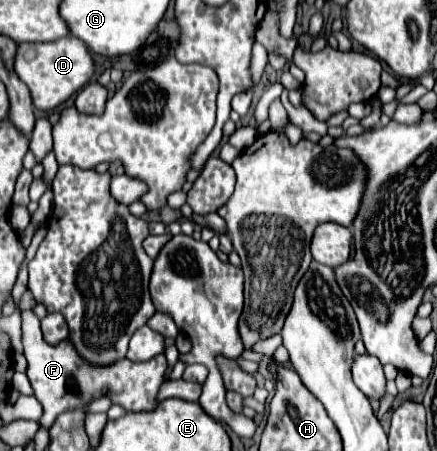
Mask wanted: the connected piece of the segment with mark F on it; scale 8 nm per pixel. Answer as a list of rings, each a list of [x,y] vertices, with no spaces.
[[[33,310],[22,312],[22,342],[24,342],[24,356],[28,360],[28,378],[34,388],[34,396],[44,406],[44,414],[38,420],[42,428],[50,428],[56,416],[70,408],[80,408],[84,402],[90,402],[102,394],[110,394],[114,404],[124,406],[128,412],[146,412],[154,410],[156,406],[156,394],[160,384],[166,380],[166,358],[164,354],[154,356],[146,362],[130,362],[120,360],[118,364],[112,364],[112,368],[94,368],[86,366],[86,362],[74,352],[74,346],[70,340],[64,340],[56,346],[46,344],[42,338],[41,323]]]

